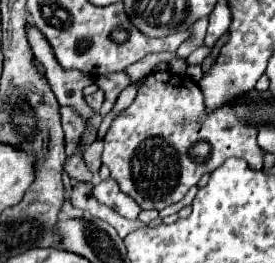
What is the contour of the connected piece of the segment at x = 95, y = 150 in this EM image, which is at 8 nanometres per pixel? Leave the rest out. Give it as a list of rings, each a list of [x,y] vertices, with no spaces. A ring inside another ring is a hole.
[[[95,141],[83,153],[83,159],[85,159],[91,173],[99,173],[99,169],[101,169],[101,151],[103,151],[101,141]]]

